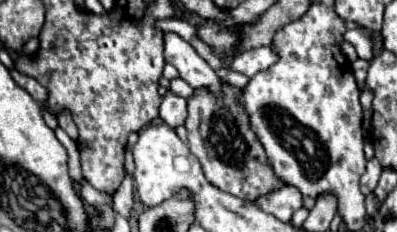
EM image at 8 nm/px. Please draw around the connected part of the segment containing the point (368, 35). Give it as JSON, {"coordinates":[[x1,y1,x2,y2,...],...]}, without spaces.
{"coordinates":[[356,27,344,33,344,41,352,43,354,49,358,51,360,59,372,59,372,47,374,47,374,35,376,31,366,29,366,27]]}

